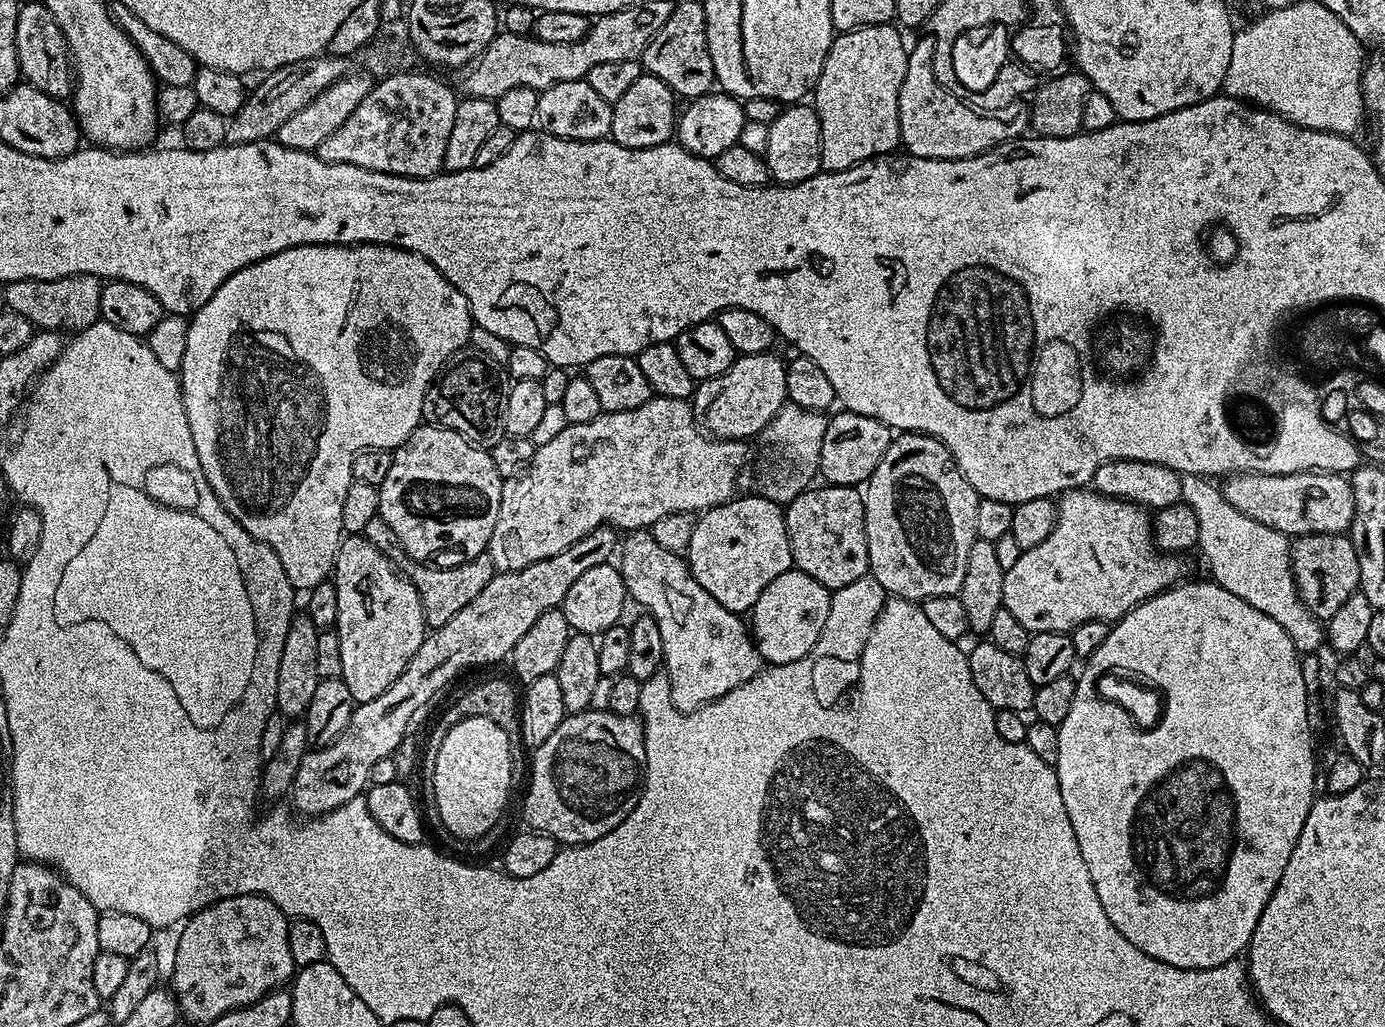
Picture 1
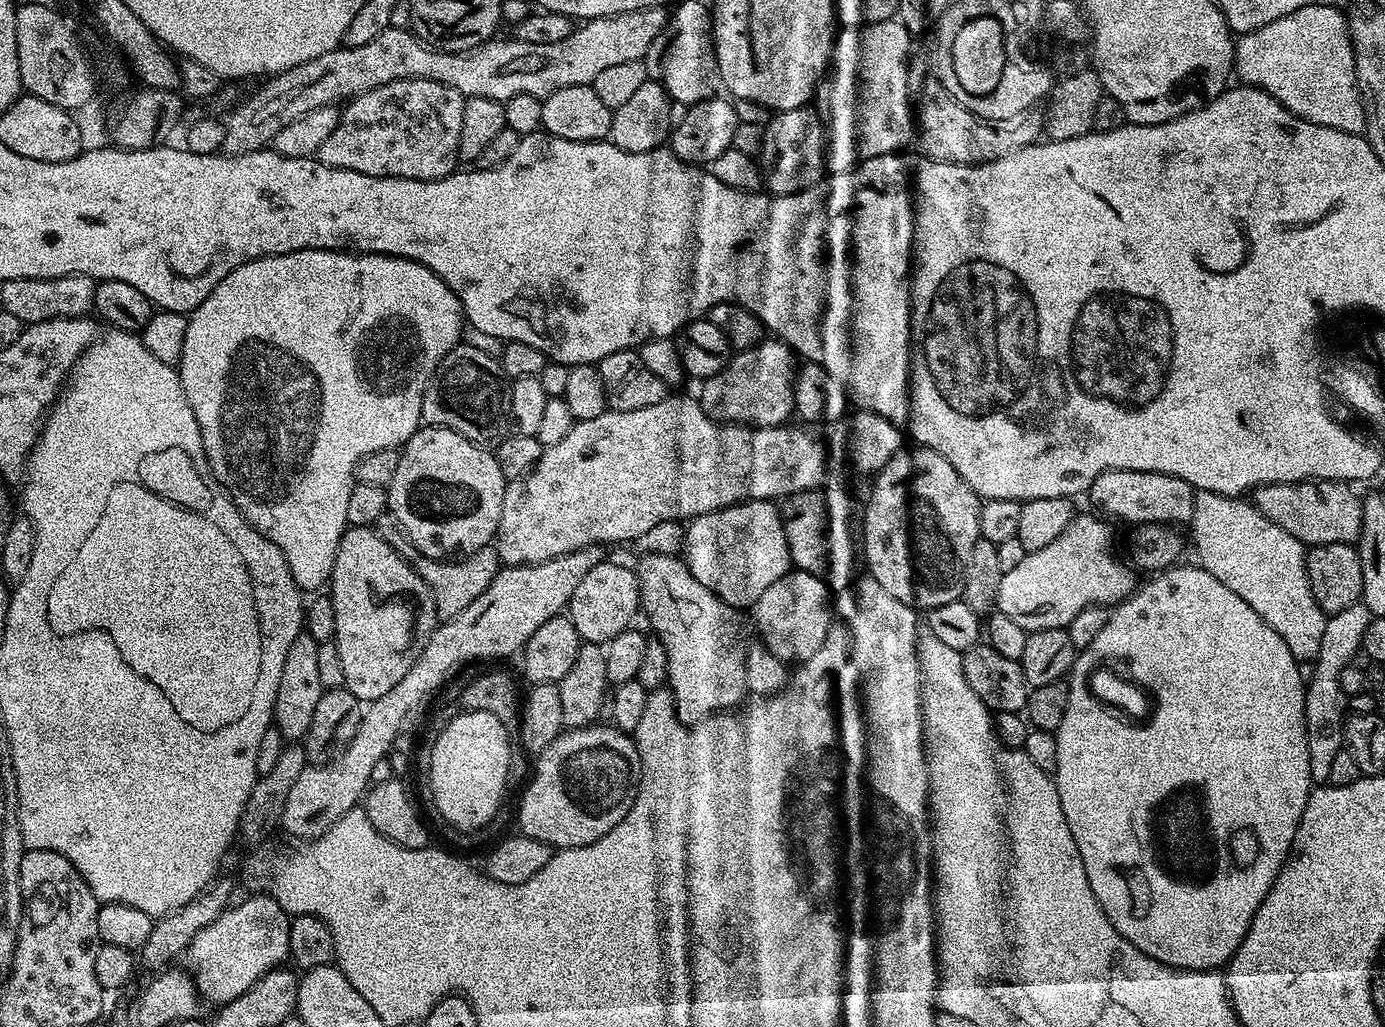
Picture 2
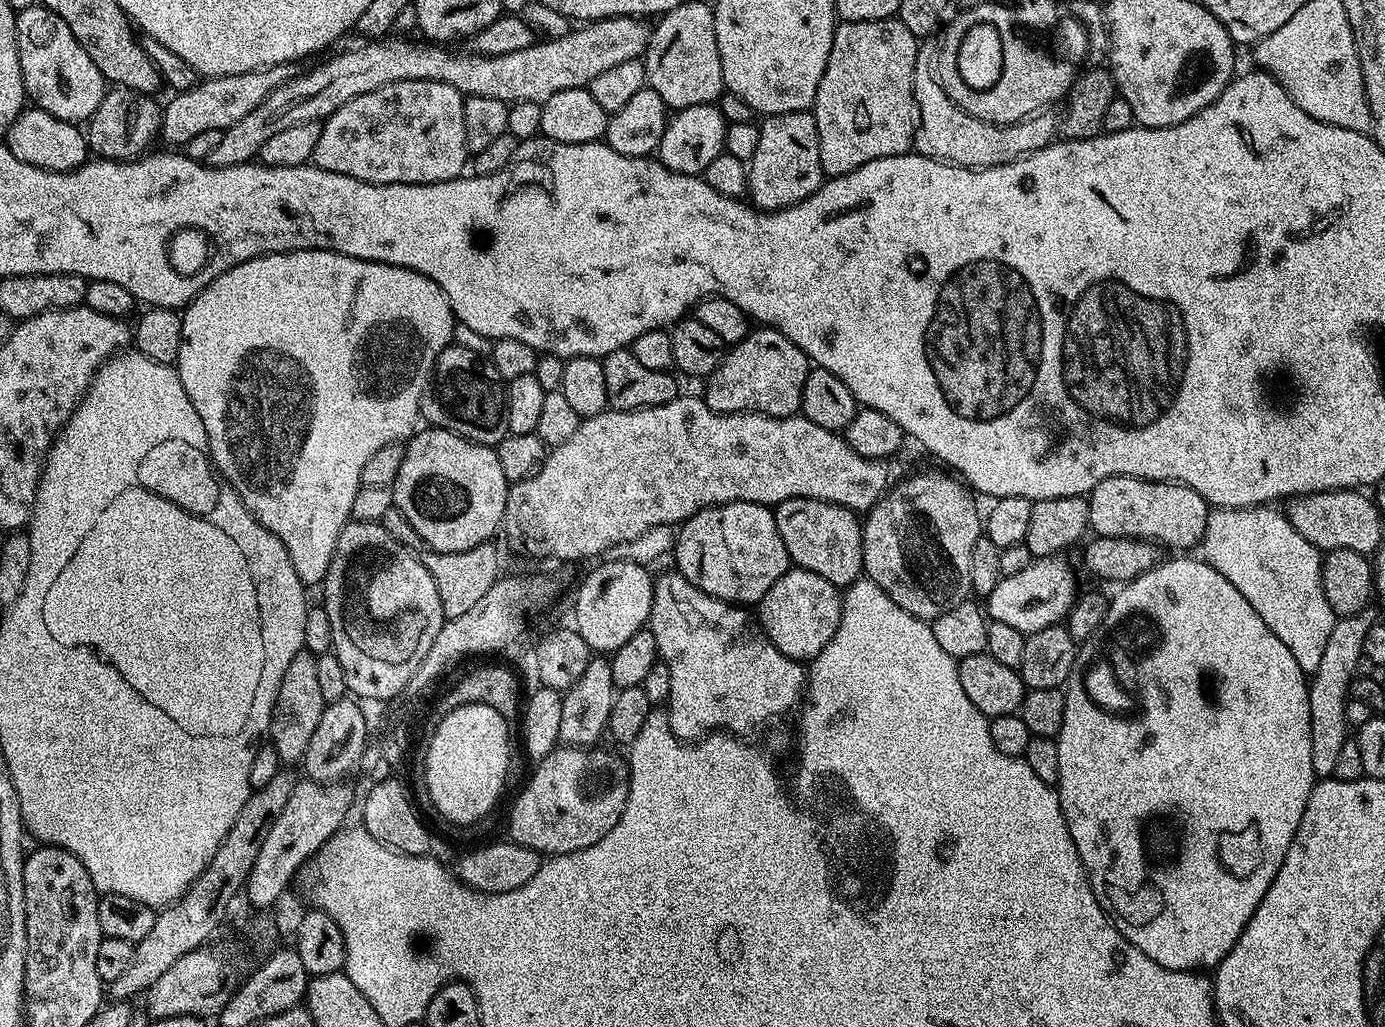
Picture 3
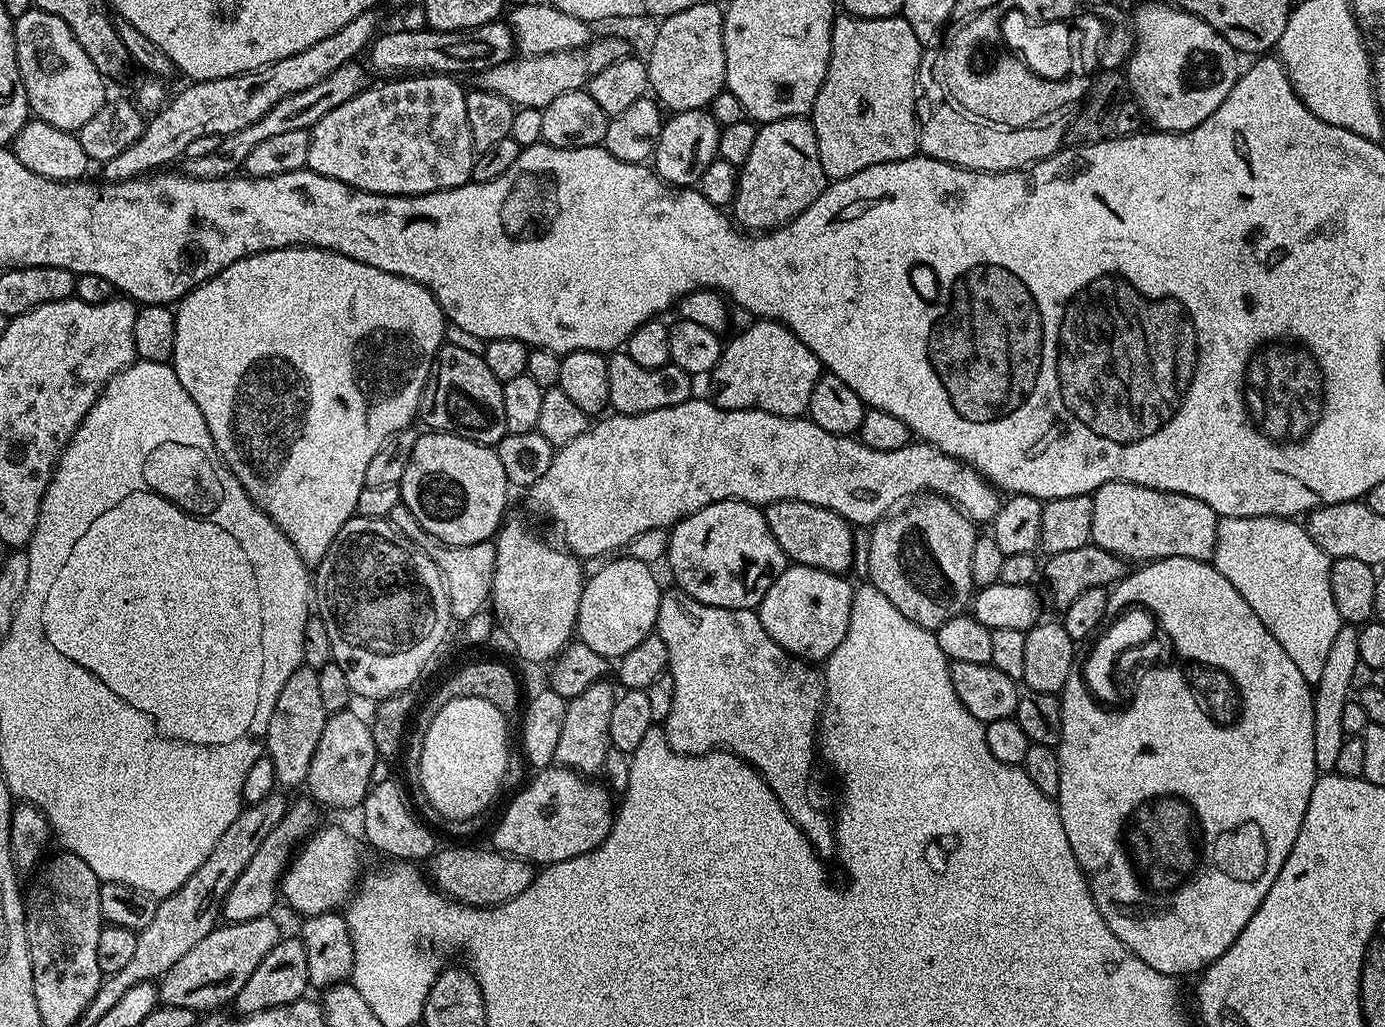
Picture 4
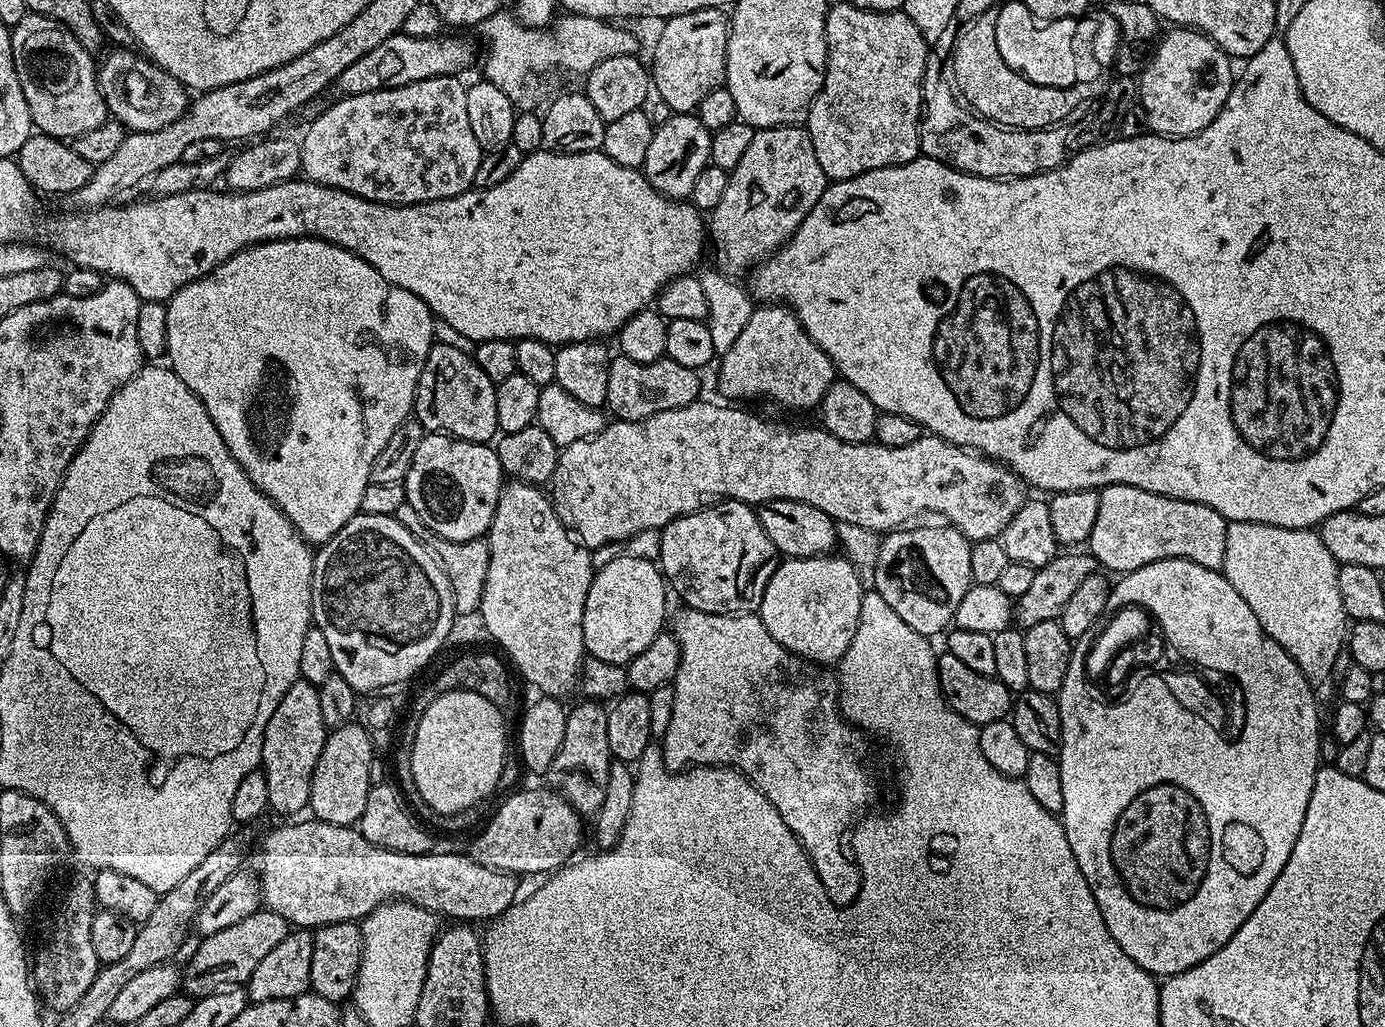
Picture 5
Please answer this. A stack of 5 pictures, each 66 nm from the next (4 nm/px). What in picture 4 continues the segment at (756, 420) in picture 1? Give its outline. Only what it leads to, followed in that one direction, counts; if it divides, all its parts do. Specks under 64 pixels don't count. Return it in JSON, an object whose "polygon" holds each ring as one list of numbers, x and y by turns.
{"polygon":[[757,319,732,341,723,345,710,379,716,383,714,403,726,410,761,408,779,416,803,417,808,410,810,394,820,381,820,359,797,336,778,320]]}

